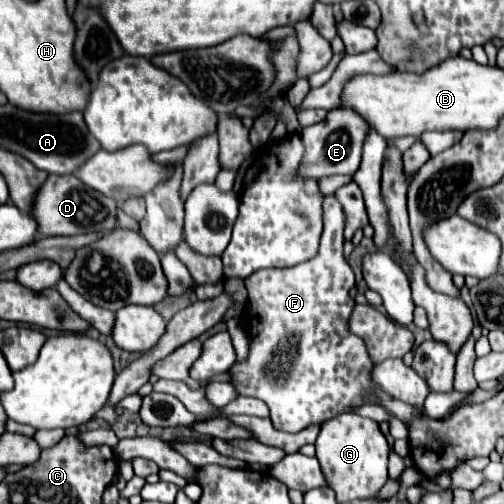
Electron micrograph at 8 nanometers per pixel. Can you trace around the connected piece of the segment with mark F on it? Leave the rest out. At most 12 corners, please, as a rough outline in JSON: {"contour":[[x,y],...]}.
{"contour":[[345,210],[315,258],[245,280],[239,396],[301,432],[373,390]]}

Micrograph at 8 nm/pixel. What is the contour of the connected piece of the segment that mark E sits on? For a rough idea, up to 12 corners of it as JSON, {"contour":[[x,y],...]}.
{"contour":[[353,108],[329,110],[301,130],[317,178],[353,176],[369,124]]}

